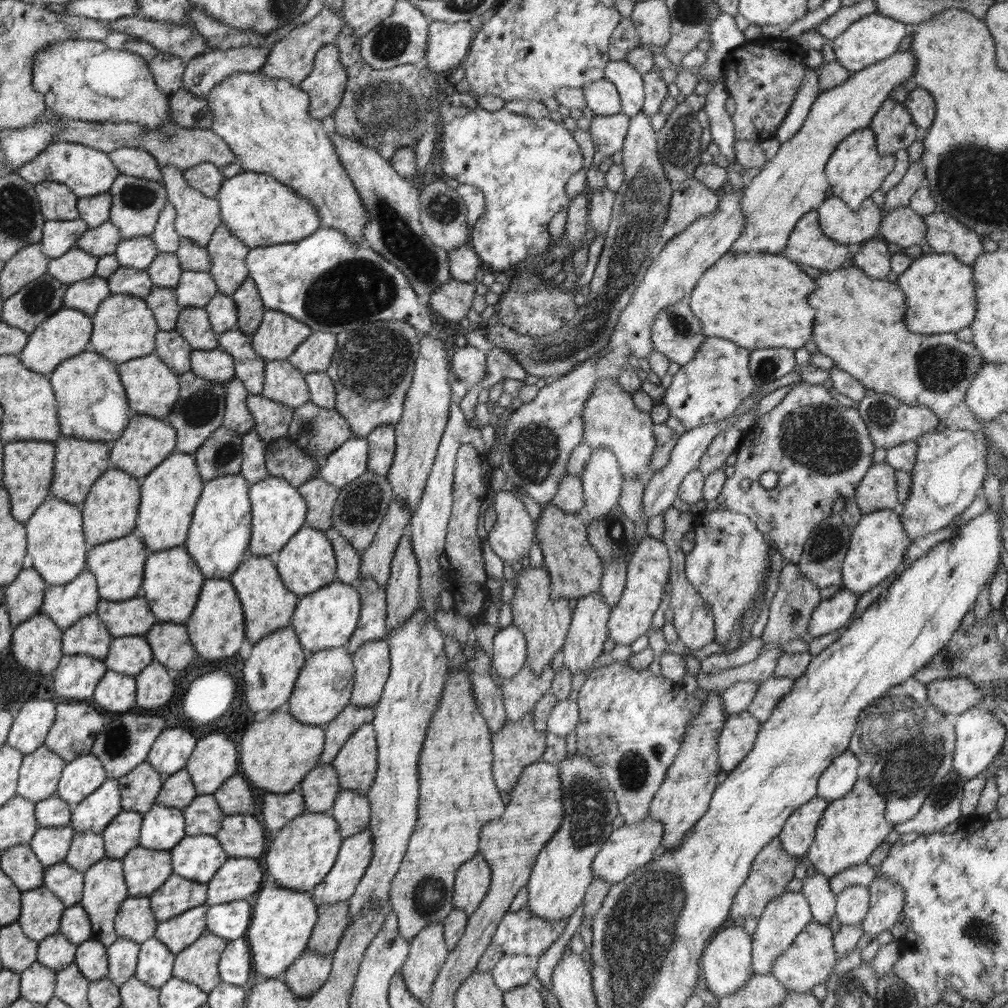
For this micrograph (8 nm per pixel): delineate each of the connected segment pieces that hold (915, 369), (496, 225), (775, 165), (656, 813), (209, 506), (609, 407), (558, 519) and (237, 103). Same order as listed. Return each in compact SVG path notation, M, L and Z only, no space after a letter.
M854 264L837 268L836 270L823 271L820 273L818 278L813 278L814 284L818 286L818 290L815 290L808 296L807 302L812 306L814 310L813 314L813 325L811 326L811 340L816 344L818 350L823 355L833 360L836 368L843 370L859 380L867 389L871 392L886 393L898 400L901 400L907 405L922 405L927 406L938 418L942 420L944 424L949 426L956 426L956 428L962 429L963 431L970 431L978 435L978 432L982 432L981 421L977 416L969 409L969 406L965 403L964 397L966 391L969 389L970 381L974 378L974 375L979 371L979 368L983 365L984 357L980 355L980 351L974 347L974 343L959 341L956 338L955 333L946 334L916 334L910 332L907 329L905 323L905 310L907 307L906 297L902 290L899 289L897 283L892 283L888 279L875 279L870 275L867 275L861 268L858 268Z
M440 100L440 106L438 106L437 114L439 115L439 126L441 127L442 134L440 134L440 166L443 168L443 173L449 178L458 180L459 184L468 184L475 186L482 190L485 194L485 206L484 215L478 219L476 225L470 229L469 242L470 248L480 257L483 267L487 267L495 274L505 272L508 268L514 268L520 261L524 261L527 254L539 254L542 255L548 248L549 242L552 241L550 233L548 232L548 226L554 215L563 209L570 208L570 201L568 195L566 195L566 182L572 174L578 172L583 166L582 161L584 159L583 154L574 140L573 134L562 124L548 120L548 118L530 118L527 115L512 114L508 112L504 107L502 110L496 110L496 112L488 112L483 110L479 105L474 110L467 108L464 105L456 106L456 104L450 104L445 100Z
M897 51L892 56L850 75L840 86L820 92L797 135L782 143L778 154L772 160L766 160L758 175L742 189L740 210L746 223L729 252L734 254L756 250L775 255L783 254L798 220L806 212L817 211L826 199L829 182L825 175L825 166L838 144L856 130L868 127L884 100L890 98L892 90L913 80L914 74L916 68L913 52Z
M710 691L708 697L704 700L704 705L701 706L697 715L687 724L679 751L676 753L676 758L674 758L675 761L668 767L662 784L650 803L649 817L662 823L661 850L672 850L675 846L680 845L679 842L686 836L686 832L690 832L694 823L698 822L698 819L702 818L702 815L708 810L712 795L719 785L718 774L720 774L722 768L718 762L718 737L727 715L720 696L716 694L716 691Z
M240 473L205 481L184 542L205 580L229 580L248 555L252 520L249 488L249 482Z
M608 377L600 379L587 398L582 411L584 438L592 448L606 447L612 451L620 465L624 478L636 478L646 482L656 472L650 466L652 451L656 446L654 423L650 413L638 410L630 393L622 390Z
M548 503L545 507L541 505L541 515L535 524L535 538L542 548L553 599L580 600L601 592L604 563L588 542L587 523L579 513L567 513L554 503Z
M236 72L224 76L222 82L210 91L206 100L212 114L211 129L228 144L244 172L269 174L278 182L293 188L296 194L309 200L316 207L322 227L341 232L349 242L363 243L363 230L368 225L368 212L362 206L362 199L340 162L334 144L322 129L321 120L308 113L308 94L288 80L268 79L268 76L260 75L260 72Z

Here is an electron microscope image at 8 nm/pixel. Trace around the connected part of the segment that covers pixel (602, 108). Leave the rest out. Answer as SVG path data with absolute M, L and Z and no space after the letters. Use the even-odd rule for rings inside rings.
M606 78L586 84L584 92L586 105L596 116L610 116L622 113L622 102L617 89Z

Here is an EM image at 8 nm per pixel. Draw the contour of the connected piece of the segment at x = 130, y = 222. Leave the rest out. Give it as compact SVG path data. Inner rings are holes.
M119 174L114 179L109 193L112 201L109 222L118 228L122 239L151 235L156 224L158 224L160 212L169 203L167 190L162 182L154 182L153 180L123 174Z

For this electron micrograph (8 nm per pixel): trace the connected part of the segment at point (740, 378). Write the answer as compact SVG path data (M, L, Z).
M706 337L701 345L698 354L673 376L672 384L666 389L661 402L668 407L669 416L676 416L686 431L701 424L729 418L758 388L749 371L752 354L749 349L716 337Z

